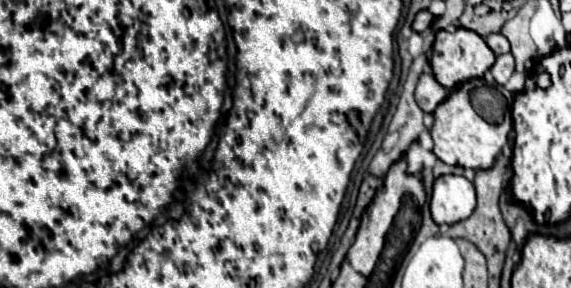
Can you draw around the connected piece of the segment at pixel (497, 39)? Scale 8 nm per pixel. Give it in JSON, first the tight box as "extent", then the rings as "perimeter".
{"extent":[485,33,509,55],"perimeter":[[[493,33],[493,35],[489,35],[485,41],[487,41],[487,45],[491,47],[491,51],[493,51],[495,55],[509,53],[509,41],[507,41],[501,33]]]}

